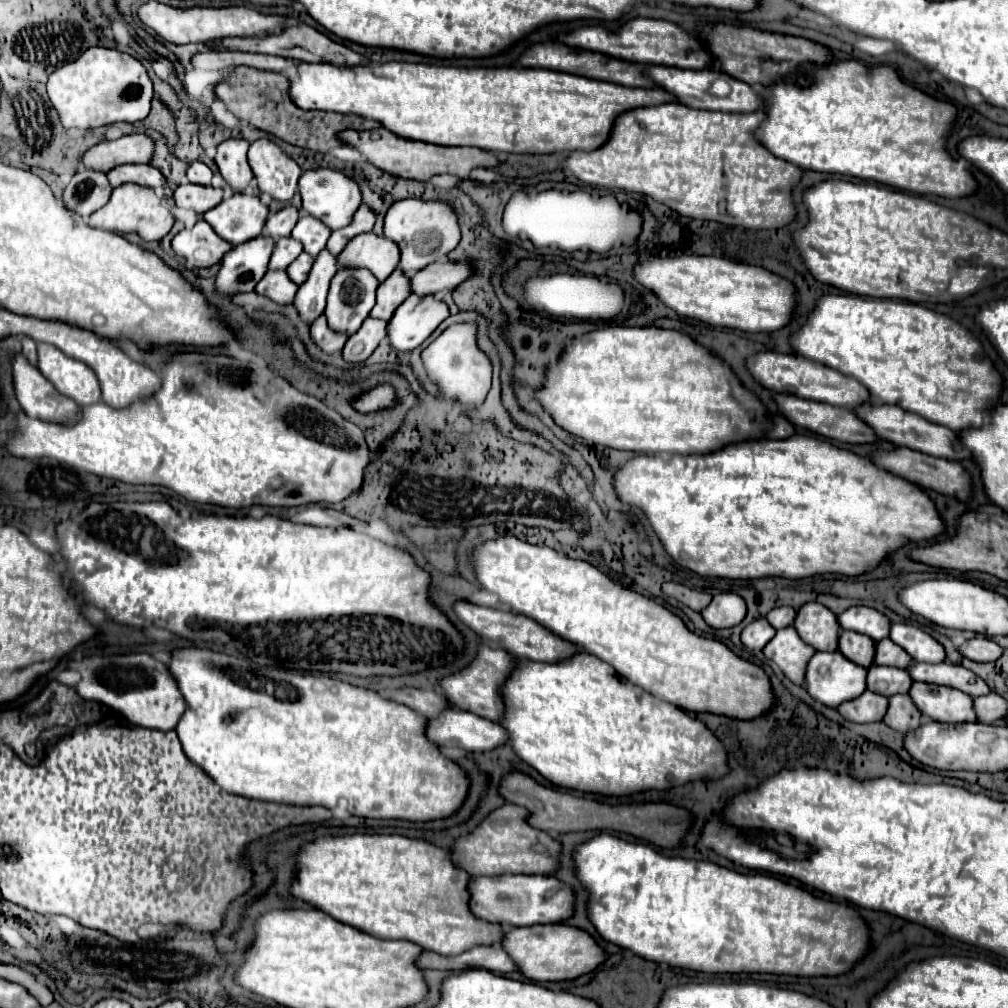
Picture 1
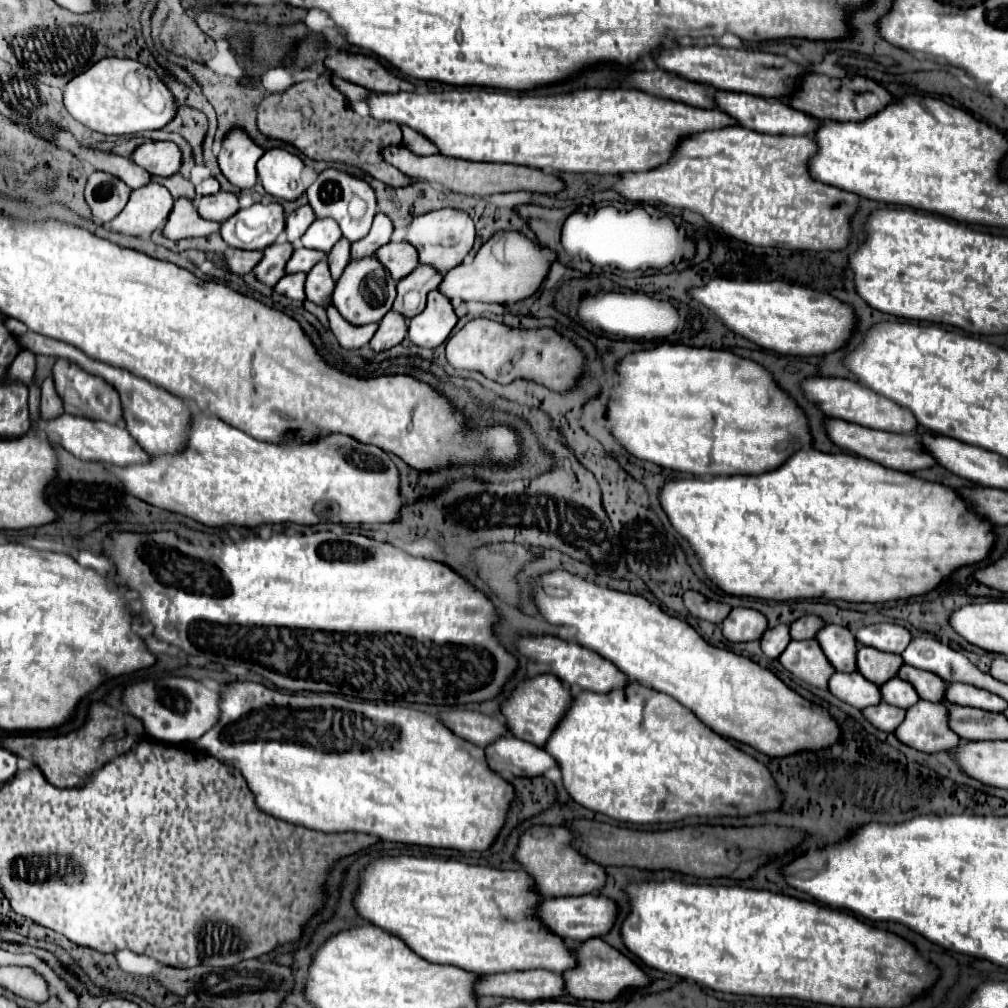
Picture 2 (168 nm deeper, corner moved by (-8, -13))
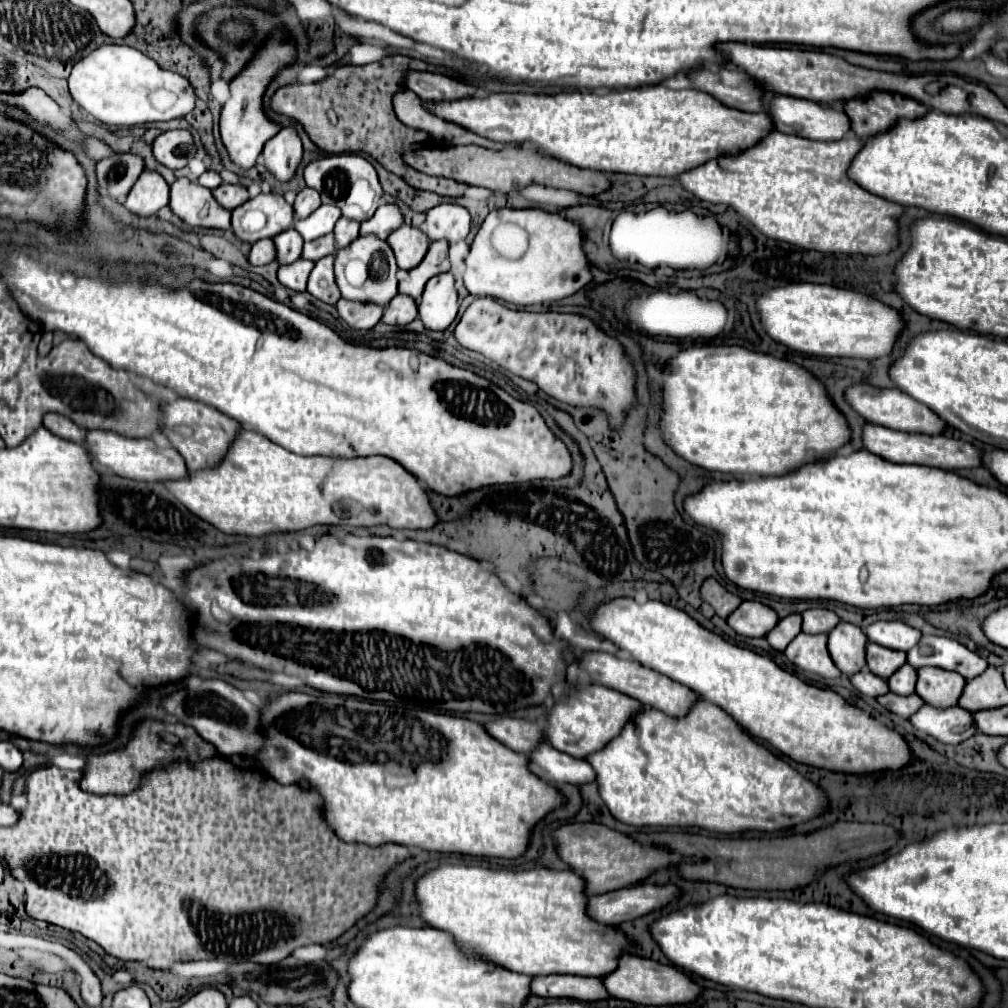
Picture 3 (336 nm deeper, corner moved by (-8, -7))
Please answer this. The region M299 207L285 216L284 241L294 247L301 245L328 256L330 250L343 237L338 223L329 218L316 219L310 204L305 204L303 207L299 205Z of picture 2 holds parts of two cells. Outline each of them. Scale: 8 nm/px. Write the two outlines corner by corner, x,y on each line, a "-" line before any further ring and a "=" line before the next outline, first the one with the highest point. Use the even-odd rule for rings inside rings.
305,204
303,207
299,205
299,207
299,209
285,216
285,232
283,239
294,247
301,244
302,235
306,233
308,227
316,220
310,204
=
329,218
326,220
316,219
302,235
300,245
307,247
307,249
315,249
315,251
325,253
325,256
328,256
330,250
342,237
342,232
336,221

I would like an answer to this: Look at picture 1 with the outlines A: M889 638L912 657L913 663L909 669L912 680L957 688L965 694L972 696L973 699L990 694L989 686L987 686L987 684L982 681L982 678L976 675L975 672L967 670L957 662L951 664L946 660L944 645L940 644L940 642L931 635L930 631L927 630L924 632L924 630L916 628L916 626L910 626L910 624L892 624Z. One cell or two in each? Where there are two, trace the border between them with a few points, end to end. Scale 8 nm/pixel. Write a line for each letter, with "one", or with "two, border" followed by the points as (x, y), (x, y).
A: two, border (947, 660), (942, 660), (938, 663), (913, 662)

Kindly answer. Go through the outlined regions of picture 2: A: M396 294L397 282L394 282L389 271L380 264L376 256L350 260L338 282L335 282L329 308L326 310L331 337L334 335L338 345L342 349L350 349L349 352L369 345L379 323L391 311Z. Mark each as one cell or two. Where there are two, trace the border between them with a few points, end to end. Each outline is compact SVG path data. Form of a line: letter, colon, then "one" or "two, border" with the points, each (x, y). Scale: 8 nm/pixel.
A: two, border (330, 304), (343, 318), (353, 325), (378, 324)

